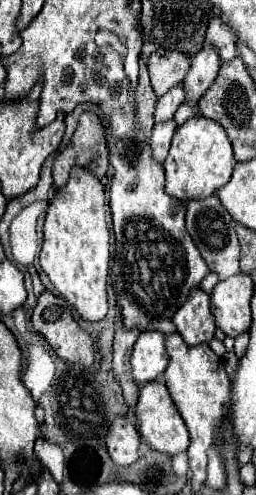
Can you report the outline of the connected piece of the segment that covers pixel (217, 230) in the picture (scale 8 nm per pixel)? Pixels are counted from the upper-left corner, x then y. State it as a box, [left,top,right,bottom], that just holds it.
[186,195,240,279]

